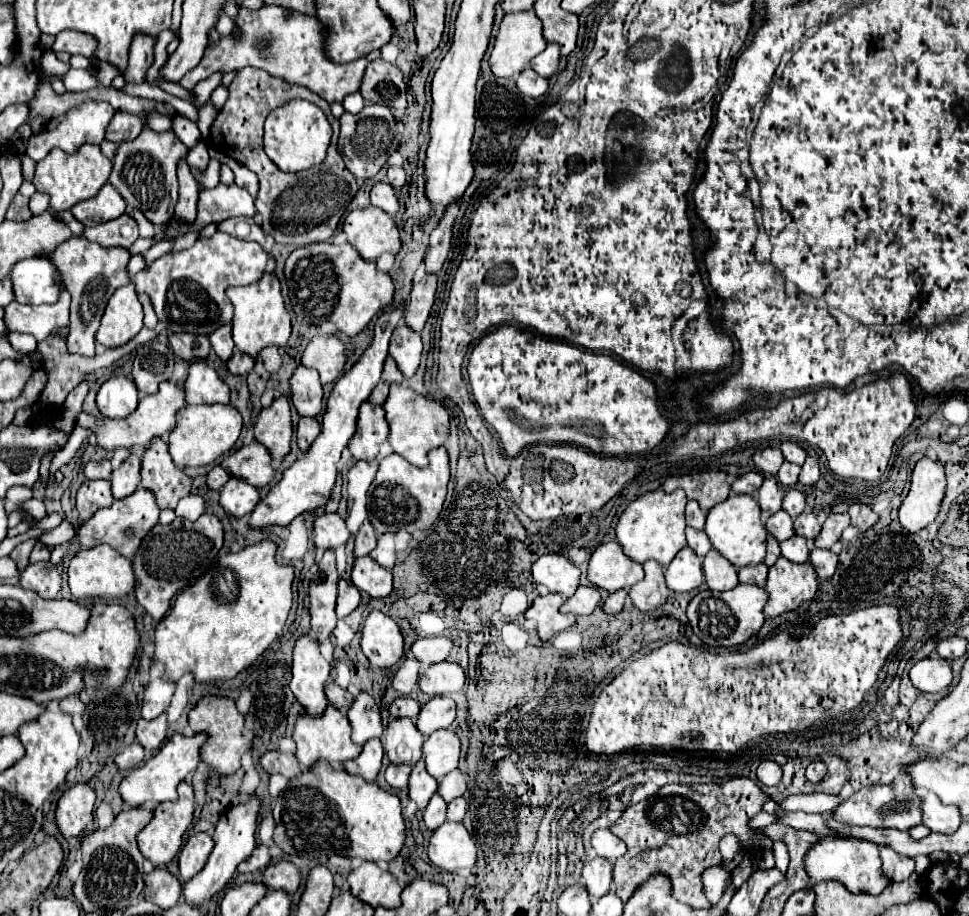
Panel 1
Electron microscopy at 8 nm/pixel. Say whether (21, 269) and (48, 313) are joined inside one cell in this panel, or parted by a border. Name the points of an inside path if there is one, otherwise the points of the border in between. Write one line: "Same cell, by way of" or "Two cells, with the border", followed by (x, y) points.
Two cells, with the border (14, 299), (18, 303), (26, 305), (39, 305), (46, 303), (54, 304), (59, 299), (60, 293), (62, 291)

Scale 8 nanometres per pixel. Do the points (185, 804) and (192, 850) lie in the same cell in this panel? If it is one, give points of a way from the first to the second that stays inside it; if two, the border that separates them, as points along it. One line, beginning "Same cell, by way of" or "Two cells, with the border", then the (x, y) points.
Two cells, with the border (177, 856), (180, 852), (180, 849), (182, 849), (182, 845), (184, 845), (186, 836)

